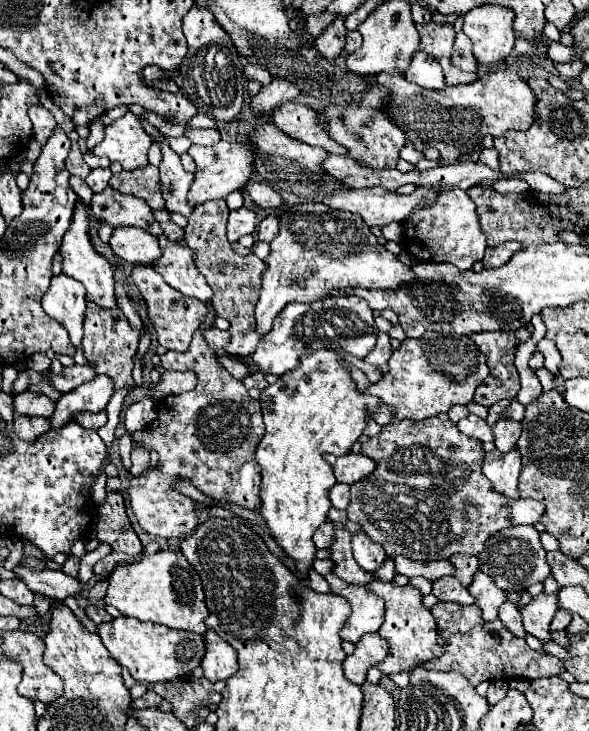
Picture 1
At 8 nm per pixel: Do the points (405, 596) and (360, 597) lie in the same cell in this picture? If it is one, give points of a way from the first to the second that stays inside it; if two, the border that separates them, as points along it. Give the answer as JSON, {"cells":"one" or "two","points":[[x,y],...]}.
{"cells":"two","points":[[364,586],[369,591],[375,593],[375,595],[382,597],[385,602],[385,616],[378,632]]}

